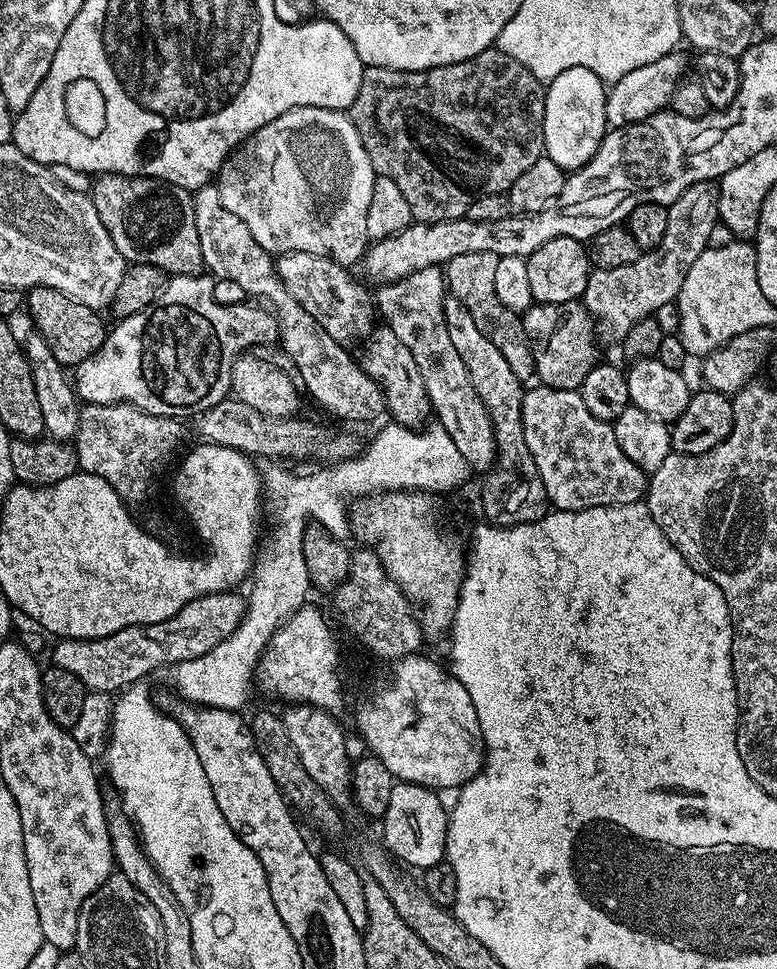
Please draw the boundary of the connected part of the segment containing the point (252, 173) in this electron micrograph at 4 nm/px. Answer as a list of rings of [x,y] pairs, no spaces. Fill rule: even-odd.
[[[302,106],[294,110],[286,110],[286,114],[274,118],[274,122],[262,126],[253,136],[248,137],[236,151],[228,155],[228,161],[220,167],[214,183],[222,198],[222,206],[226,206],[226,210],[230,210],[230,214],[242,218],[242,222],[246,222],[246,230],[250,230],[250,234],[254,234],[254,242],[258,242],[258,246],[262,246],[270,254],[283,254],[285,252],[318,254],[339,264],[352,266],[355,260],[356,263],[363,261],[364,254],[370,247],[368,231],[366,230],[366,210],[370,210],[370,194],[374,190],[376,177],[377,174],[372,169],[370,158],[362,146],[362,138],[351,119],[343,111],[334,108]]]

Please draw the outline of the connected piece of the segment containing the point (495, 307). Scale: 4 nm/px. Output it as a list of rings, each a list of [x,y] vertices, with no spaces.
[[[458,254],[458,258],[450,258],[446,266],[446,288],[466,310],[470,312],[470,318],[498,346],[498,351],[506,362],[510,362],[510,370],[522,382],[533,379],[536,371],[536,363],[532,357],[532,348],[528,345],[528,335],[524,332],[524,321],[517,313],[510,311],[502,302],[498,302],[498,294],[494,294],[494,266],[498,266],[500,257],[494,254]]]

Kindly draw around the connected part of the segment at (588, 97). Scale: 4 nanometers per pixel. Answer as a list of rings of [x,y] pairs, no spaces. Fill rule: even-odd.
[[[570,66],[558,78],[547,81],[544,94],[544,155],[552,159],[565,173],[586,166],[598,150],[602,138],[610,131],[606,118],[608,94],[604,81],[586,70],[586,66]]]

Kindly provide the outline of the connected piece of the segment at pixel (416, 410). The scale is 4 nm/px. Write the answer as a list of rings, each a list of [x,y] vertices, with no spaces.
[[[376,326],[367,333],[364,344],[364,373],[380,386],[384,393],[386,412],[395,423],[416,428],[423,425],[427,416],[433,415],[432,402],[426,392],[426,382],[422,382],[422,373],[418,370],[418,362],[414,362],[414,354],[398,342],[398,334],[386,326]]]

